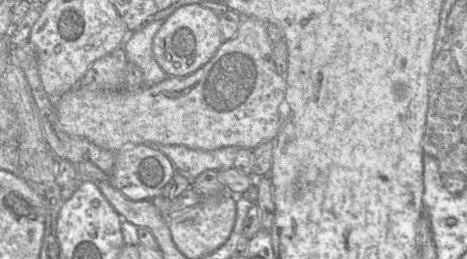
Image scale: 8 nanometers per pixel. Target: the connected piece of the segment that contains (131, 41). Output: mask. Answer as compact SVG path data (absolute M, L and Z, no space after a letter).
M153 20L138 31L129 32L123 44L128 60L142 72L144 85L153 86L169 77L157 63L153 54L153 38L165 20Z

